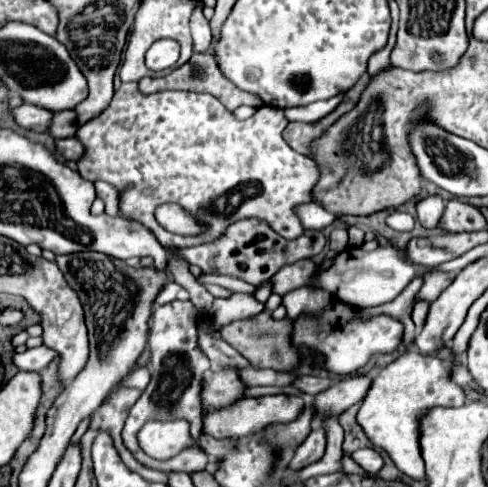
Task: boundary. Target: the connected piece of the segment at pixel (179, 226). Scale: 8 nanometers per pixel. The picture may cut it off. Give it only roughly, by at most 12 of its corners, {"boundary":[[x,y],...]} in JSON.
{"boundary":[[176,204],[158,206],[166,230],[196,234],[200,226]]}

